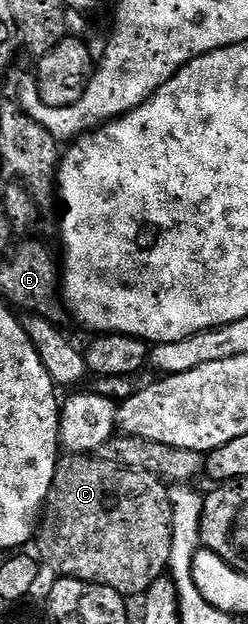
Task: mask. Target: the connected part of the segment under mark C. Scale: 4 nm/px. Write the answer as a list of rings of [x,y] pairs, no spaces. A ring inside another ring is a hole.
[[[64,455],[56,463],[56,474],[54,483],[48,492],[48,503],[44,506],[42,520],[38,526],[38,536],[34,545],[40,548],[38,557],[45,566],[48,565],[60,577],[73,577],[79,581],[89,581],[95,585],[105,585],[114,591],[124,594],[125,598],[132,599],[132,596],[143,595],[152,584],[161,580],[168,569],[168,560],[171,553],[172,537],[172,506],[167,498],[168,485],[161,481],[155,473],[127,469],[114,461],[105,461],[96,455]]]

